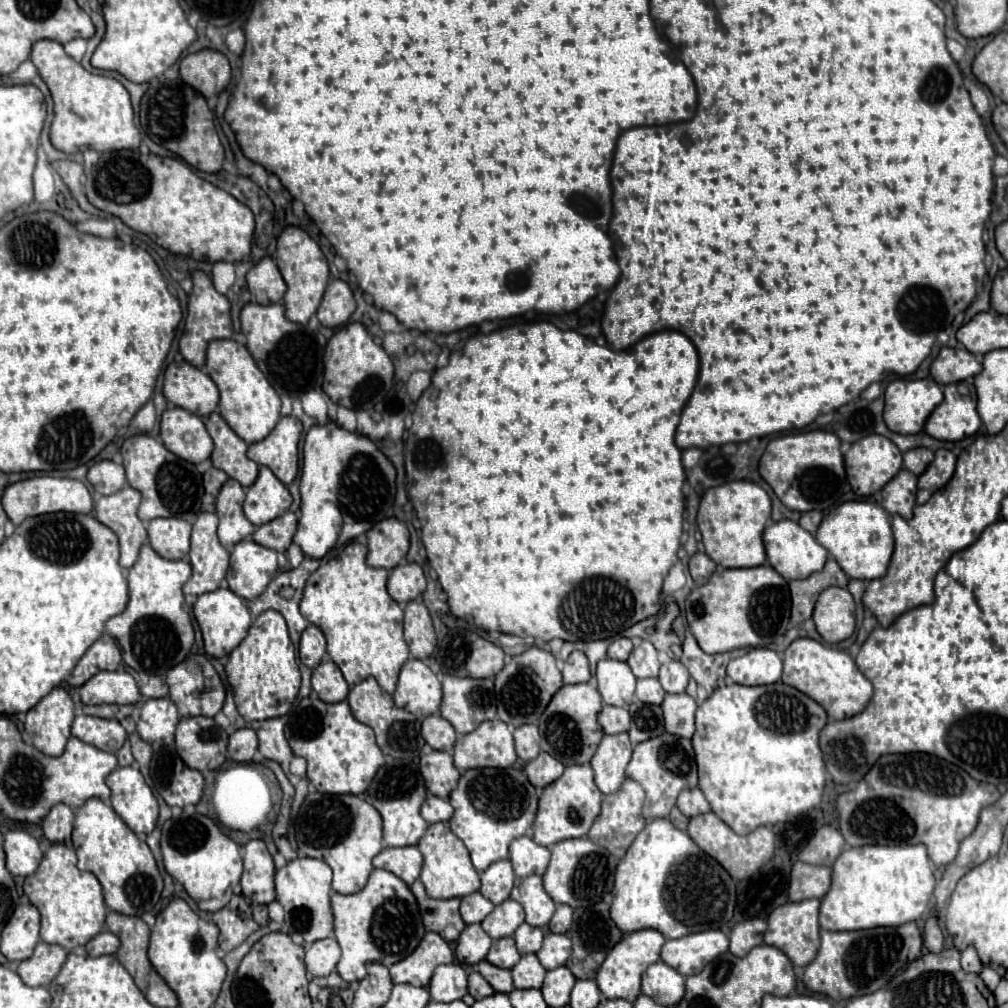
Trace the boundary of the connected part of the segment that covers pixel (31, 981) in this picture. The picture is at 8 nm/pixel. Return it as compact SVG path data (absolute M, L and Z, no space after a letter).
M38 942L34 954L28 960L22 960L18 966L18 976L28 986L50 986L50 982L60 972L66 962L68 950L56 944Z

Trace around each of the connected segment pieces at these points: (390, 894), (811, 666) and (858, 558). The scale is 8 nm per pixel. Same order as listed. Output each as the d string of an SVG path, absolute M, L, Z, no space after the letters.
M374 870L368 884L350 896L334 894L332 896L334 912L334 936L342 948L338 962L338 974L346 982L362 980L366 976L366 964L380 962L392 966L404 960L416 950L424 932L422 916L416 904L416 898L404 880L388 870Z
M798 638L786 648L782 682L800 688L800 692L806 696L812 696L812 700L816 700L834 720L844 720L860 714L872 698L872 682L858 670L848 652L828 648L810 638Z
M866 500L844 502L838 508L834 508L822 520L816 532L816 540L836 558L840 568L850 578L858 578L858 580L882 578L886 574L886 568L894 552L894 536L890 530L888 512L882 506L876 506L874 502L866 502Z

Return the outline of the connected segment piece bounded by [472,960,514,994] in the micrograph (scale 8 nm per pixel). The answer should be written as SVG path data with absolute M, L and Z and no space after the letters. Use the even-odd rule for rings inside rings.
M486 960L474 964L472 970L478 972L478 974L482 974L482 976L492 984L492 988L494 988L496 992L508 994L508 992L514 988L510 970L504 970L504 968L498 968L498 966L494 966L494 964L488 964Z

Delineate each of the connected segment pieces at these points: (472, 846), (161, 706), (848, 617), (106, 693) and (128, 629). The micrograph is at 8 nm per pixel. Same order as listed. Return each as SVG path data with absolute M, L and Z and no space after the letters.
M478 768L460 776L448 802L454 806L450 830L466 844L474 868L484 872L490 864L508 858L512 840L528 834L536 816L538 794L524 772L516 768Z
M158 698L158 700L146 700L142 704L142 714L140 714L140 720L138 720L138 734L144 742L148 744L164 744L164 746L170 746L174 742L174 730L176 730L176 724L180 720L180 714L178 714L178 708L176 704L172 704L170 698Z
M826 588L814 606L814 624L828 644L838 644L854 634L854 598L846 588Z
M102 670L92 676L82 688L80 698L84 704L138 704L140 690L132 674Z
M144 544L136 564L128 570L130 602L120 616L106 622L106 632L118 640L122 660L136 672L166 676L170 668L180 664L194 644L194 628L190 608L184 602L182 586L192 576L192 568L184 560L166 560Z

